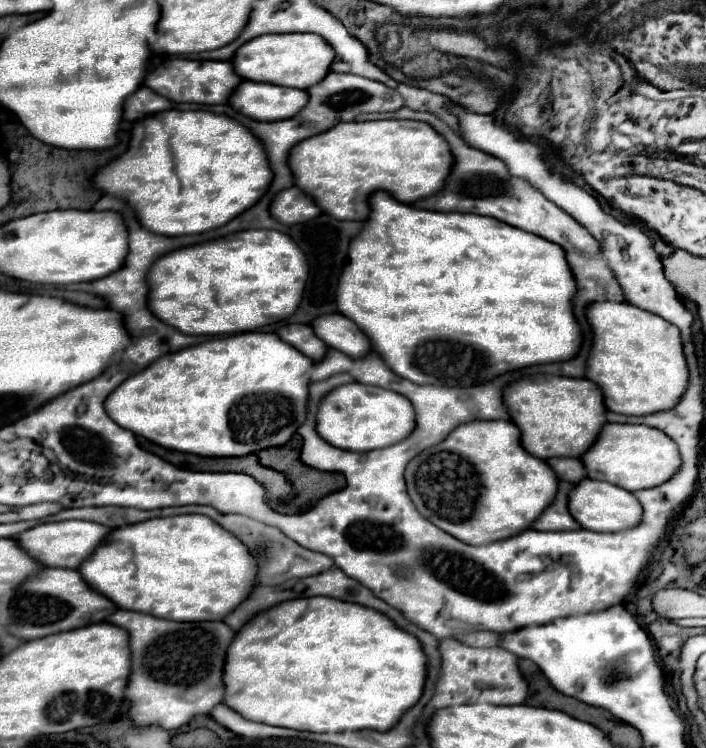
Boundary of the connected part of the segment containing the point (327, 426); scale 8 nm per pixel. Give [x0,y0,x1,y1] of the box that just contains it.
[317,382,415,452]

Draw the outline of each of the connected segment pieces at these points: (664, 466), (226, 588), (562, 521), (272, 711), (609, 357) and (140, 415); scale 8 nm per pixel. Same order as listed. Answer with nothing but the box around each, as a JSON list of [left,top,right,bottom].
[[581,422,681,492],[79,514,257,622],[533,482,581,532],[225,596,427,732],[587,302,689,416],[105,332,313,458]]

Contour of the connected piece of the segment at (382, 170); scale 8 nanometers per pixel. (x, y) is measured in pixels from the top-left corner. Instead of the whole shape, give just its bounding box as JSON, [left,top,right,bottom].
[289,120,453,220]

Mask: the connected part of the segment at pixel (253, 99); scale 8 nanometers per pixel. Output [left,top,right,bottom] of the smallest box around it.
[229,82,305,120]

